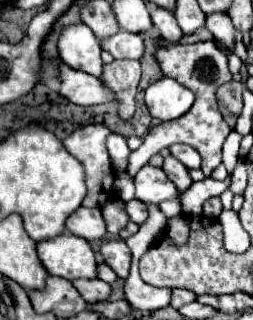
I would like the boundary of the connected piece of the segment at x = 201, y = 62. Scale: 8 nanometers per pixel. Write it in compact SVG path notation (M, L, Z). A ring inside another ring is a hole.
M207 40L207 42L175 44L175 46L169 46L169 48L161 48L155 54L155 58L157 58L157 62L159 62L165 76L177 80L179 84L187 86L195 94L195 104L185 116L181 116L177 120L171 120L171 122L161 122L159 126L153 126L149 130L149 134L145 136L141 148L131 152L127 172L131 176L135 176L135 172L141 166L145 166L147 160L153 154L161 152L163 148L169 148L173 144L189 144L201 154L201 158L203 158L201 170L203 170L205 176L209 176L211 170L221 164L221 146L223 146L227 134L231 132L231 128L227 126L227 122L223 120L223 116L219 112L217 96L215 96L215 92L221 84L227 84L227 82L233 80L233 76L229 72L229 66L227 66L227 54L213 40Z

